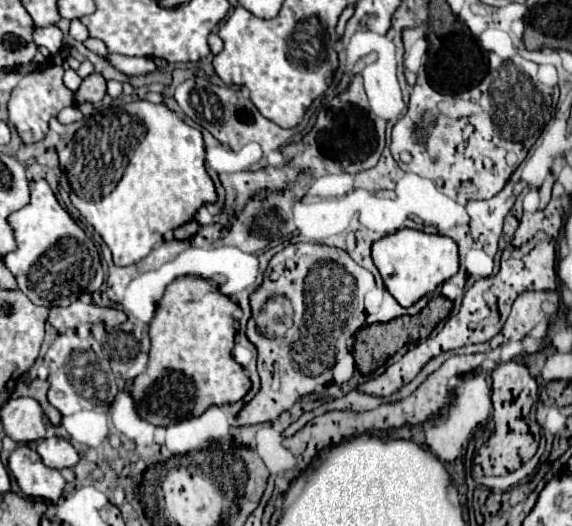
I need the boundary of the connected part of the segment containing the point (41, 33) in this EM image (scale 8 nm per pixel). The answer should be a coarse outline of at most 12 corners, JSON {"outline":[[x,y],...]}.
{"outline":[[56,25],[38,27],[34,41],[56,53],[64,33]]}

